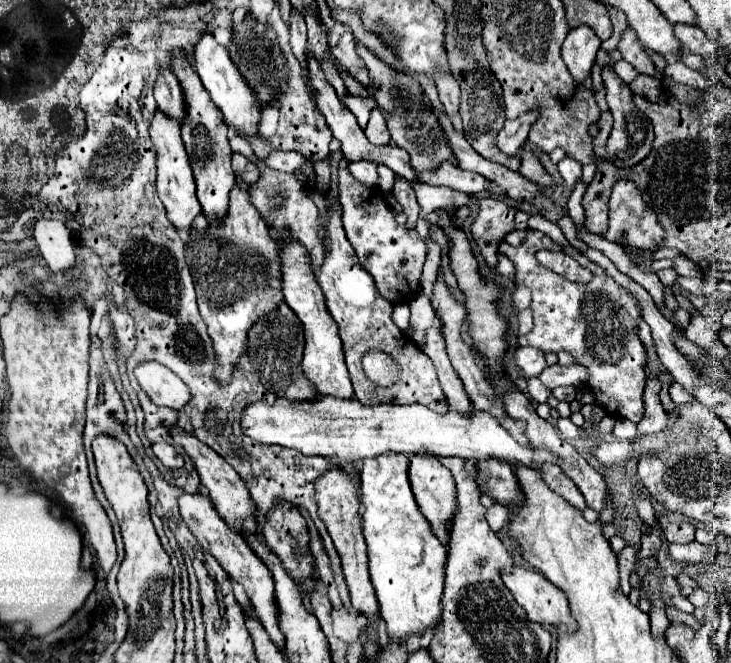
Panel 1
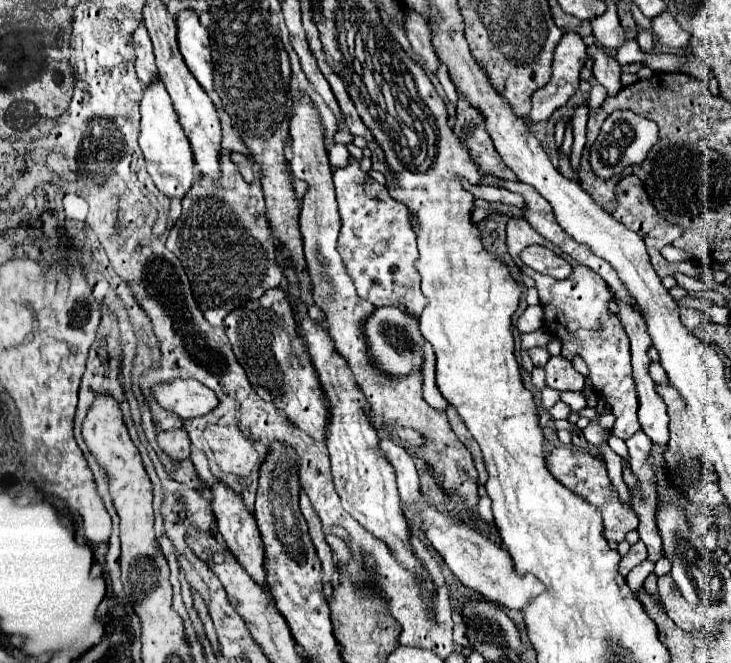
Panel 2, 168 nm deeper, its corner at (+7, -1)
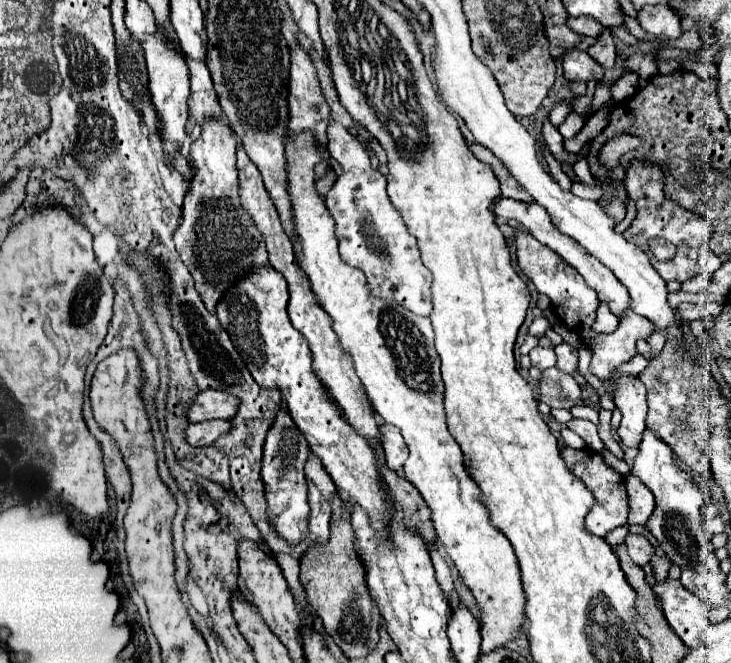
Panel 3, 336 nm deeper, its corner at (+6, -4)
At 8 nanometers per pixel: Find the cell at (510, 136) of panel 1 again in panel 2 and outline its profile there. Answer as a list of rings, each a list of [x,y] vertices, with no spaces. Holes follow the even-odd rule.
[[[563,34],[553,56],[553,76],[547,86],[539,88],[531,98],[531,112],[527,124],[547,120],[559,106],[563,106],[579,88],[579,72],[587,60],[587,46],[579,34]]]

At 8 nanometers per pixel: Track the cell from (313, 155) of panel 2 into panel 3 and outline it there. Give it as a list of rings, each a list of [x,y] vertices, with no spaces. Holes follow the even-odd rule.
[[[296,41],[292,47],[292,55],[290,55],[290,91],[288,91],[288,109],[290,109],[290,133],[300,133],[300,131],[314,131],[320,145],[326,145],[326,127],[328,127],[328,119],[330,119],[330,107],[324,99],[324,93],[320,89],[318,77],[316,77],[316,69],[312,65],[310,55],[300,47],[300,43]]]

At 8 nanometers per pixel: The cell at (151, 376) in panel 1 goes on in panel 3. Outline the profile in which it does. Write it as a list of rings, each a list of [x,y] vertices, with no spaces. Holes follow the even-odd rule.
[[[202,391],[198,393],[194,405],[190,407],[188,419],[192,423],[210,421],[210,419],[232,419],[236,417],[240,399],[222,391]]]

